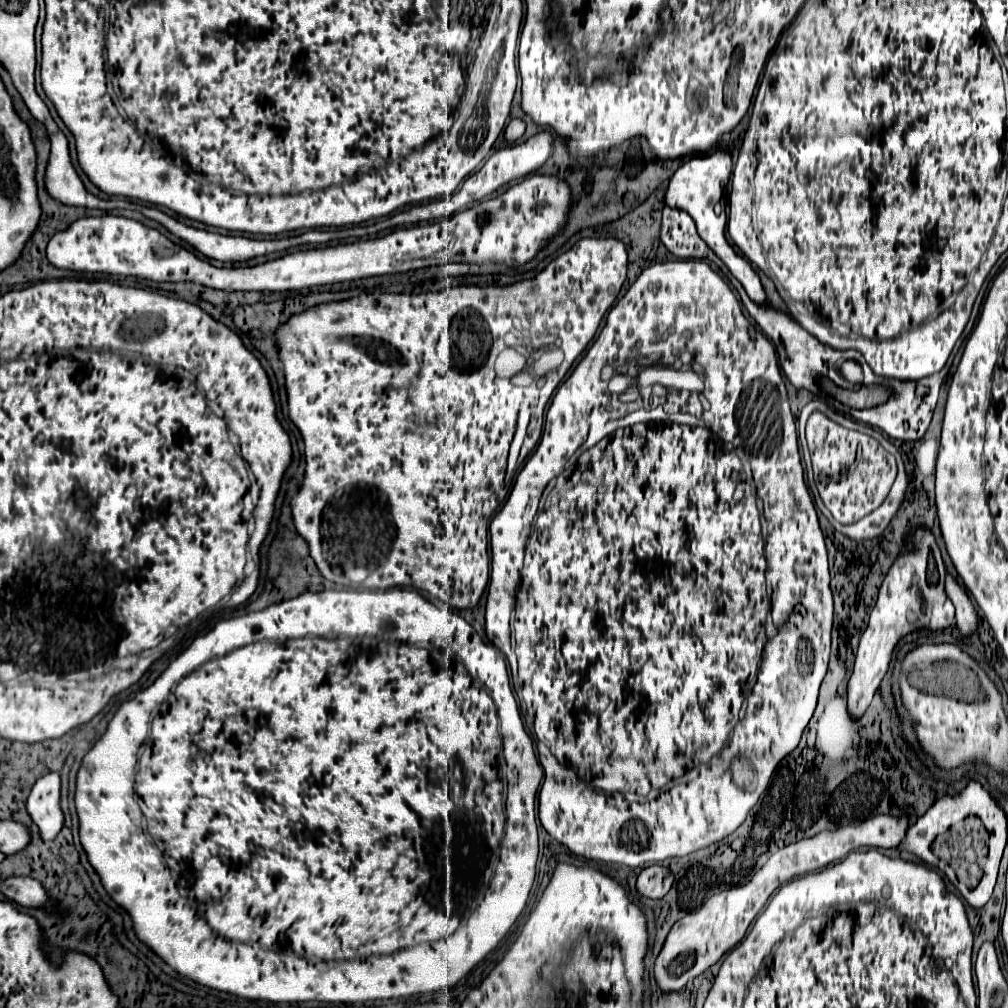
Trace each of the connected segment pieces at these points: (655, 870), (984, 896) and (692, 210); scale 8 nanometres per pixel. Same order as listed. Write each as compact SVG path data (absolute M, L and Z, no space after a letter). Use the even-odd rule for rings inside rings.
M651 865L645 867L637 877L637 893L649 899L661 899L671 889L671 883L673 883L673 875L667 867Z
M969 783L963 793L959 797L939 797L923 817L919 817L905 833L903 841L899 843L899 851L905 851L905 853L911 853L915 857L919 857L925 865L929 867L935 867L939 869L941 873L947 875L947 879L955 885L955 889L963 895L963 899L967 901L969 907L973 909L983 909L987 905L987 901L991 899L991 893L993 893L993 887L995 887L995 879L997 879L997 869L999 869L999 861L1001 861L1001 855L1003 855L1003 849L1005 849L1005 843L1007 843L1007 817L1005 813L997 807L997 803L993 801L993 797L981 787L981 783ZM971 817L977 817L989 839L987 839L987 855L985 855L985 865L983 865L983 875L977 883L977 887L967 887L963 883L963 879L959 877L957 873L957 863L951 863L951 859L947 859L945 855L939 855L935 851L941 851L941 849L933 849L933 847L941 847L937 839L947 839L951 835L951 831L955 831L955 827L963 825L965 819L971 819Z
M717 149L717 151L709 153L709 155L693 157L691 161L683 163L683 165L675 171L675 175L671 177L669 187L667 187L667 193L665 193L665 205L673 207L673 209L683 209L683 211L687 211L687 213L693 217L701 239L703 239L703 241L717 253L717 257L729 267L729 271L733 273L733 277L745 287L747 295L749 295L755 303L765 303L765 301L767 301L765 291L763 291L763 287L761 287L761 283L759 283L759 277L757 277L757 273L753 271L751 263L749 263L745 257L741 257L741 255L729 245L729 241L725 239L725 223L727 223L727 221L725 221L725 213L717 215L717 213L713 211L713 207L715 207L715 205L721 201L721 197L723 197L723 187L725 187L729 175L731 175L731 157L729 157L723 149Z

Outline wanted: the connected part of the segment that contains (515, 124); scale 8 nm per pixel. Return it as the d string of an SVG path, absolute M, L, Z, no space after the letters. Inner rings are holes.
M513 119L513 121L505 127L505 141L507 141L507 143L515 143L523 133L525 133L525 123L523 123L521 119Z

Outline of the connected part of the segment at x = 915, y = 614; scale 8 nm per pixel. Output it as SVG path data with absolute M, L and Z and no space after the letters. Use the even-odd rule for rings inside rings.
M917 529L913 533L913 551L897 557L897 561L889 569L879 589L879 599L869 615L869 625L861 635L853 675L847 685L847 707L851 719L861 719L863 713L867 711L883 675L889 669L891 651L899 641L899 637L903 637L907 631L913 631L917 627L929 627L933 631L945 629L955 621L955 607L943 589L945 571L939 569L941 575L937 575L937 579L933 577L929 579L929 555L931 555L931 541L927 539L929 535L931 533L925 529ZM923 605L925 605L925 613L923 613Z

